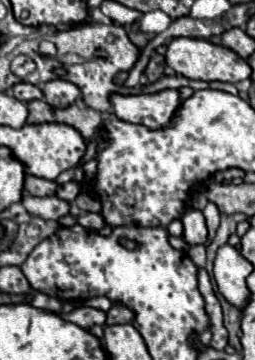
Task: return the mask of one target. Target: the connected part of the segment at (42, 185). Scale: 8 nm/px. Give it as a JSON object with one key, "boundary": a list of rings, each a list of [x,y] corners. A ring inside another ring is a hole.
{"boundary":[[[28,175],[26,177],[26,191],[36,197],[48,197],[48,195],[54,195],[54,191],[58,191],[58,183]]]}

